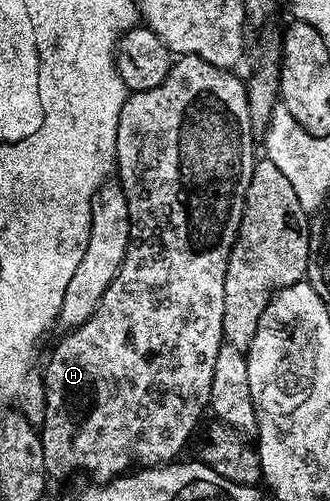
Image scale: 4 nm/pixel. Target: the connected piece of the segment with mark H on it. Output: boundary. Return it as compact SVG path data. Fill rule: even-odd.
M181 56L172 63L169 74L161 86L153 86L153 90L130 93L121 106L121 114L117 122L117 142L115 158L117 161L117 179L129 206L131 219L131 237L125 250L125 258L121 262L121 270L117 278L105 290L105 298L93 310L90 318L80 328L70 329L67 337L56 346L47 360L47 372L42 373L45 389L45 414L41 425L43 438L43 465L47 467L48 477L71 476L74 472L84 472L92 476L92 481L106 482L116 480L132 470L141 468L157 468L172 463L175 456L187 444L187 439L194 432L211 403L211 387L213 386L213 365L217 362L219 347L224 344L223 315L225 314L225 270L229 266L229 254L239 232L239 223L243 217L245 194L249 190L249 178L253 178L255 161L256 129L251 127L249 118L249 102L247 86L242 79L235 77L234 71L213 66L213 62L205 62L205 58Z

